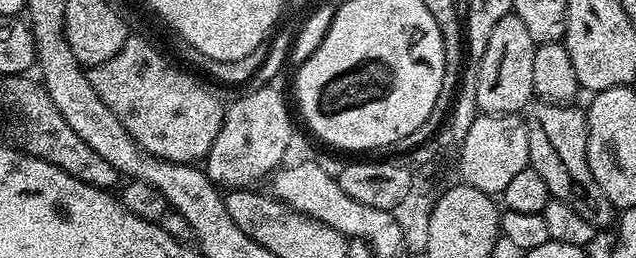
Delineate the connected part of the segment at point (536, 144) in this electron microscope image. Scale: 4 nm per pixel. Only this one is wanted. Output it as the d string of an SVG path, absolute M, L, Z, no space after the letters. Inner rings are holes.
M541 102L539 106L540 108L526 119L530 133L530 157L528 158L530 166L542 176L542 181L546 181L546 189L550 189L553 199L566 201L566 205L570 205L570 209L575 209L583 219L590 221L590 225L594 225L597 229L611 228L618 211L608 200L606 193L602 193L602 189L598 189L598 181L594 181L594 177L590 173L590 165L586 157L587 114L581 108L579 111L576 105Z

